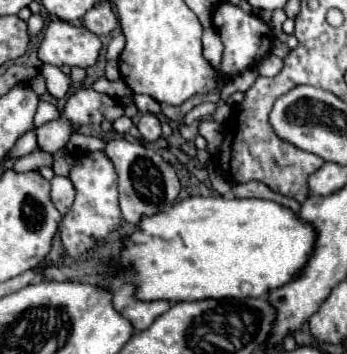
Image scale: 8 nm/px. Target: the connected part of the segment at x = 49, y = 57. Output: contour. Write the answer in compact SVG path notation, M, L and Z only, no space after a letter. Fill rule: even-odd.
M52 20L44 30L38 48L38 58L54 66L80 66L88 68L98 60L102 42L84 26L74 26L64 20Z

